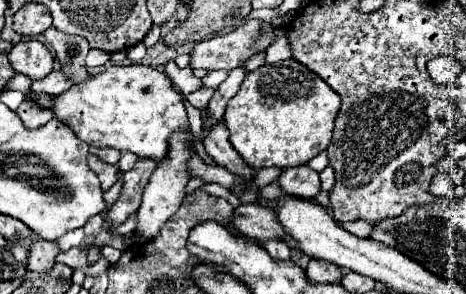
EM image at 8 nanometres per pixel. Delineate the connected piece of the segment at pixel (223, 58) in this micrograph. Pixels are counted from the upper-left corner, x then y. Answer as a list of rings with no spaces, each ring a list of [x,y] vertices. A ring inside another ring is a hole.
[[[248,20],[240,28],[228,34],[214,34],[198,42],[190,50],[190,68],[204,70],[232,70],[242,66],[252,54],[268,48],[272,32],[268,36],[258,36],[260,20]]]

